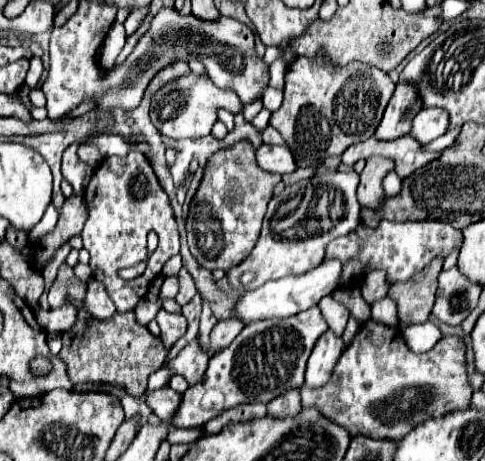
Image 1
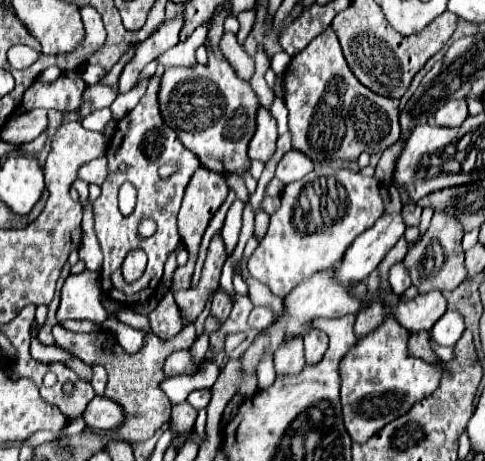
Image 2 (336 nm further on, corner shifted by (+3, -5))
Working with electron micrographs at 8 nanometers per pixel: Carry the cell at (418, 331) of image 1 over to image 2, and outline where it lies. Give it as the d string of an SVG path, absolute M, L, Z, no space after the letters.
M447 311L435 323L435 327L431 329L431 333L433 333L435 343L445 345L445 347L453 347L459 341L459 337L463 335L465 329L467 329L467 325L465 325L463 315L459 311Z

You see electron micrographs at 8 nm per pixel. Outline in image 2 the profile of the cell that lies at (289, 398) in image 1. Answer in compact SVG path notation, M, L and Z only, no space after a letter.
M303 337L287 339L279 351L275 351L275 371L277 375L293 375L299 373L305 365L303 359Z

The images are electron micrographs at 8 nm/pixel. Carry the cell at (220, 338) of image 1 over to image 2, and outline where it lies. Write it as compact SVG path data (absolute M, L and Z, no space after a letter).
M255 307L249 315L249 325L255 329L267 329L275 321L275 311L271 307Z

